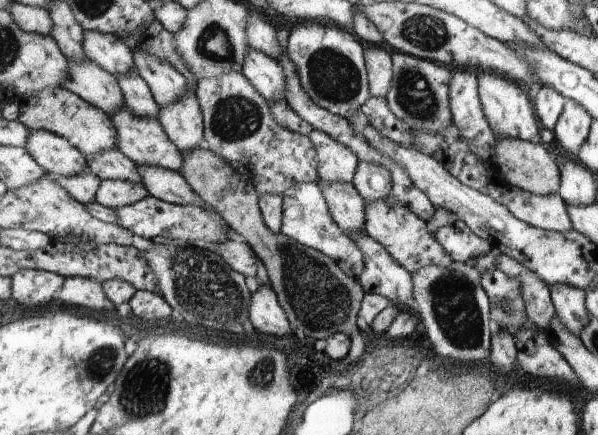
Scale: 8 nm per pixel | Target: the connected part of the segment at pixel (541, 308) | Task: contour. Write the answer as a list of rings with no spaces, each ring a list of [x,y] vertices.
[[[494,248],[493,251],[497,256],[496,267],[520,281],[520,290],[529,318],[540,330],[545,330],[552,317],[557,314],[551,297],[551,286],[523,262],[500,252],[498,248]]]

